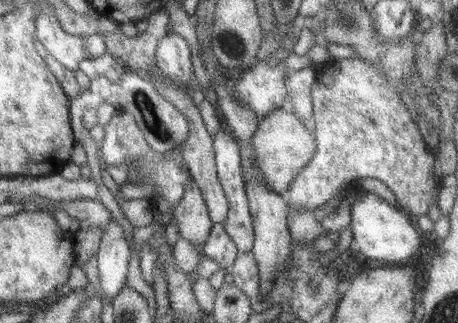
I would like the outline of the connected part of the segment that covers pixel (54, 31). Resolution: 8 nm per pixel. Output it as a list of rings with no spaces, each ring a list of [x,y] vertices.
[[[42,8],[35,20],[36,39],[65,68],[79,70],[80,60],[96,58],[107,52],[105,38],[101,35],[76,36],[66,33],[50,8]]]

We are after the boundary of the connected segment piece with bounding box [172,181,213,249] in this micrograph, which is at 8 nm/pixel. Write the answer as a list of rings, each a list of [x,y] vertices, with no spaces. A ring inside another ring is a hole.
[[[190,181],[172,212],[180,230],[179,236],[192,241],[196,249],[203,245],[213,225],[206,207],[197,182]]]

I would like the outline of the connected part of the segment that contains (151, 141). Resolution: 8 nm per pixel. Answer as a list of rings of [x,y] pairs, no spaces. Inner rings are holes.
[[[126,70],[120,83],[110,82],[104,76],[98,76],[91,80],[88,89],[83,91],[69,103],[69,122],[73,130],[75,142],[81,142],[86,136],[83,126],[84,108],[96,109],[102,103],[119,106],[136,121],[136,125],[142,131],[147,143],[156,152],[167,152],[175,148],[181,141],[186,140],[189,133],[188,119],[166,97],[163,97],[158,89],[144,75]]]

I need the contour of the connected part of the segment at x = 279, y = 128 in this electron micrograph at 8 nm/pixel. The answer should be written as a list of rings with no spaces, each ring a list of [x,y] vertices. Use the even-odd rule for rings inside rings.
[[[284,108],[270,111],[261,117],[258,128],[253,134],[251,143],[255,156],[255,165],[263,174],[265,183],[274,192],[284,194],[289,190],[290,183],[303,168],[308,166],[317,149],[313,131],[292,111]]]

